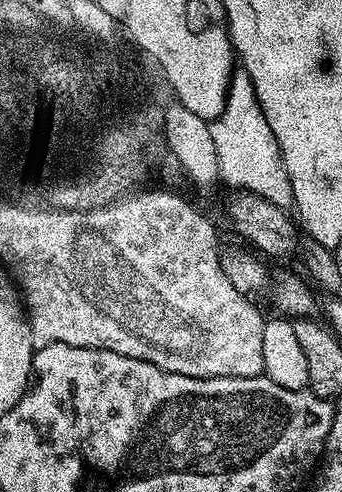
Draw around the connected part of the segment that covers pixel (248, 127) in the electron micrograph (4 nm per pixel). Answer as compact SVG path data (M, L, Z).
M233 75L224 109L210 125L218 156L219 179L228 183L232 190L253 192L271 204L287 209L292 204L292 187L280 161L280 147L266 122L263 108L256 101L256 91L247 75Z

